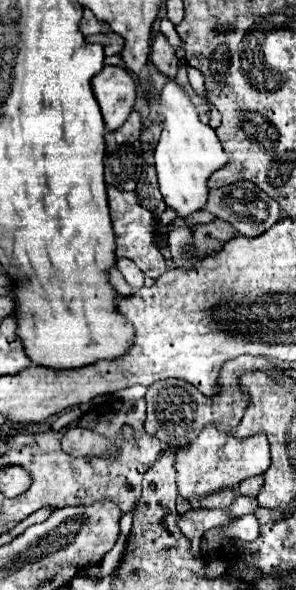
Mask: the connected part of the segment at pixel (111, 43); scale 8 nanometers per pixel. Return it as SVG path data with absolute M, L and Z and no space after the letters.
M105 33L105 35L93 37L91 41L103 43L105 45L105 55L115 55L115 53L121 53L121 49L123 49L123 37L117 35L117 33Z

